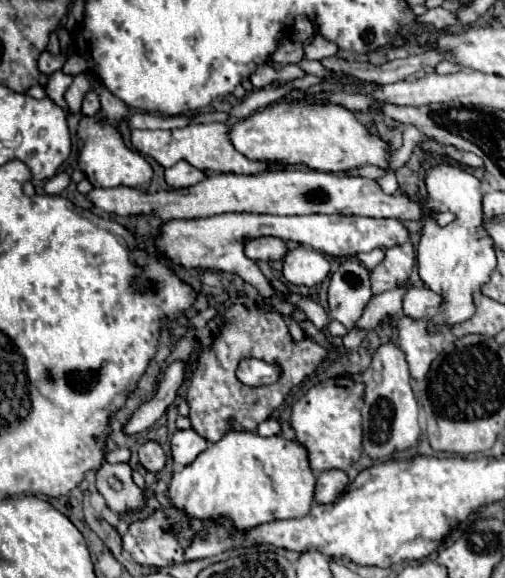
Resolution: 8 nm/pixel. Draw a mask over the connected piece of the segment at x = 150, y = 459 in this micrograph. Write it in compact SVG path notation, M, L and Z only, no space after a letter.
M145 442L139 448L139 462L149 472L159 472L165 466L165 452L157 442Z

